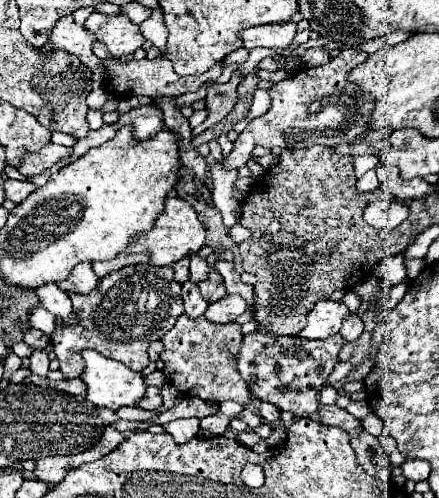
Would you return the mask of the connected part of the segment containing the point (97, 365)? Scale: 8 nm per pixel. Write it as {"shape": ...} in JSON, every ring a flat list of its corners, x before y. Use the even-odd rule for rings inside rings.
{"shape":[[92,349,82,351,82,357,86,361,82,379,88,385,88,393,86,393,88,401,92,401,96,407,104,407,104,409,112,409,112,411,120,409,120,407,138,407,138,401,146,395,146,383,140,373,136,373,130,367,126,367,124,363,108,359]]}

